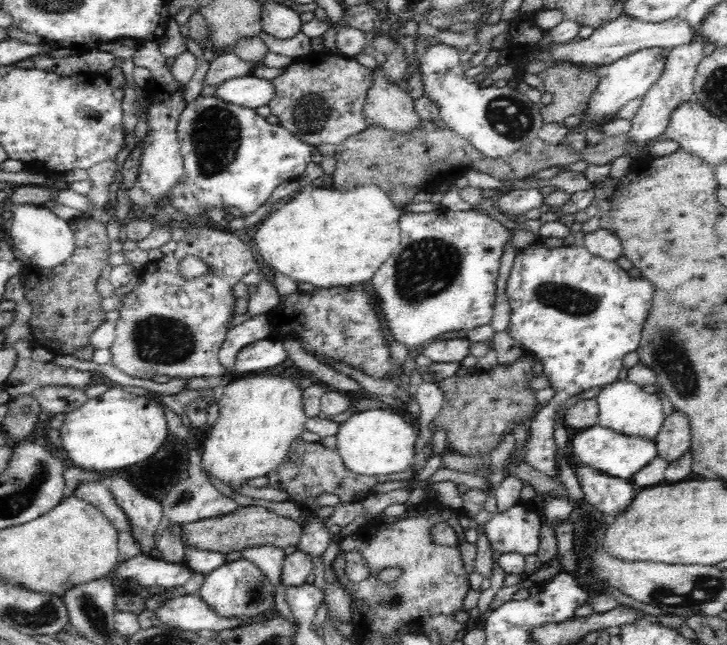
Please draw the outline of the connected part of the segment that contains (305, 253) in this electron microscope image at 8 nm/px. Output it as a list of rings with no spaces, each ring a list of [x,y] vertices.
[[[358,186],[352,190],[309,187],[291,197],[287,203],[274,208],[257,226],[254,242],[265,264],[292,278],[294,282],[310,282],[316,288],[352,286],[358,282],[368,282],[380,264],[386,262],[400,244],[400,215],[400,209],[394,206],[389,194],[379,186]]]

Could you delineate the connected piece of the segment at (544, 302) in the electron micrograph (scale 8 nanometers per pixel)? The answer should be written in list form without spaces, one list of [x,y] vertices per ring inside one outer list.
[[[532,243],[516,251],[505,291],[511,306],[508,334],[543,363],[543,374],[555,390],[554,397],[540,406],[530,420],[525,462],[542,474],[560,478],[560,466],[555,461],[558,450],[554,441],[555,412],[572,396],[619,380],[624,357],[636,351],[641,340],[642,326],[650,314],[654,285],[646,278],[632,278],[616,261],[595,257],[582,243],[554,248]]]

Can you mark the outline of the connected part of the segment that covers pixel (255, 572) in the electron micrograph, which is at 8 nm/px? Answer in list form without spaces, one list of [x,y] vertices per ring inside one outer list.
[[[244,558],[226,562],[216,570],[205,573],[198,595],[208,607],[214,609],[216,615],[222,618],[262,618],[266,610],[275,606],[273,583],[253,562]]]

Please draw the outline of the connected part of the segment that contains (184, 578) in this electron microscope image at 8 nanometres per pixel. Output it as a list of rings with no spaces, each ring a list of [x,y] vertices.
[[[135,555],[133,558],[120,563],[115,568],[118,580],[129,584],[130,580],[138,586],[160,586],[160,588],[176,588],[184,586],[190,580],[194,571],[188,565],[171,563],[152,556]]]

